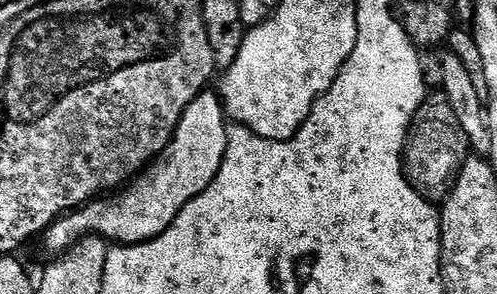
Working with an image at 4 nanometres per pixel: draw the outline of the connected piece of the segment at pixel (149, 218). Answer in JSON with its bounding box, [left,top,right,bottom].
[42,90,229,254]

